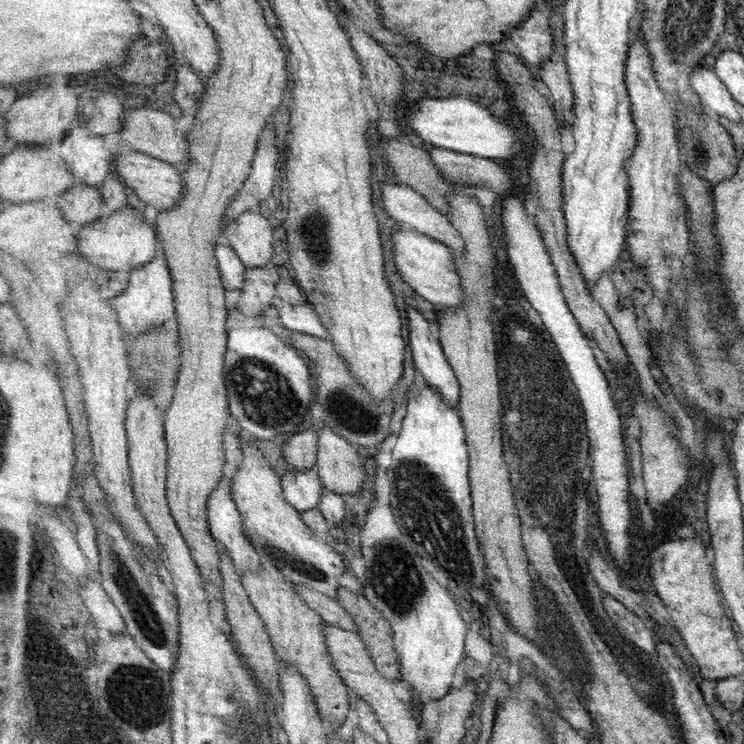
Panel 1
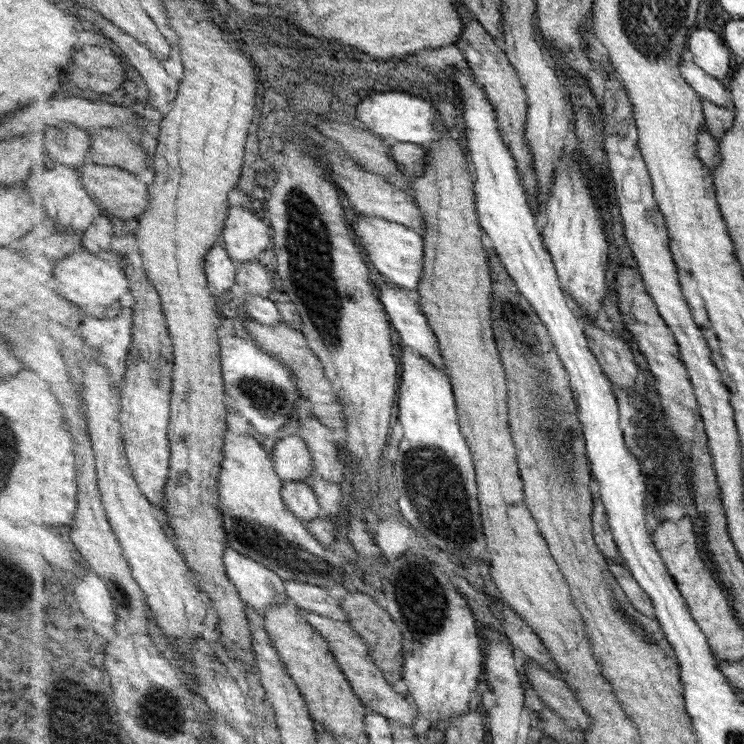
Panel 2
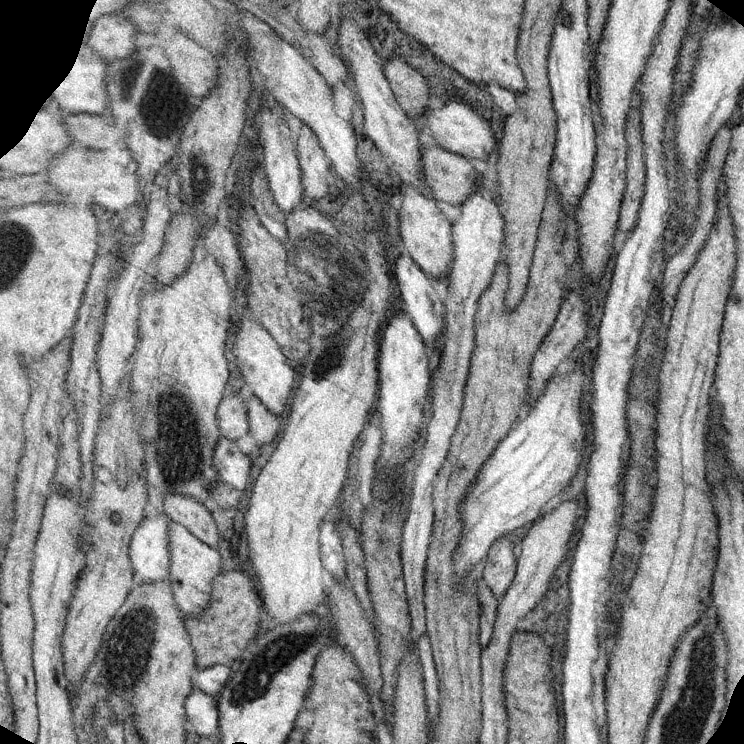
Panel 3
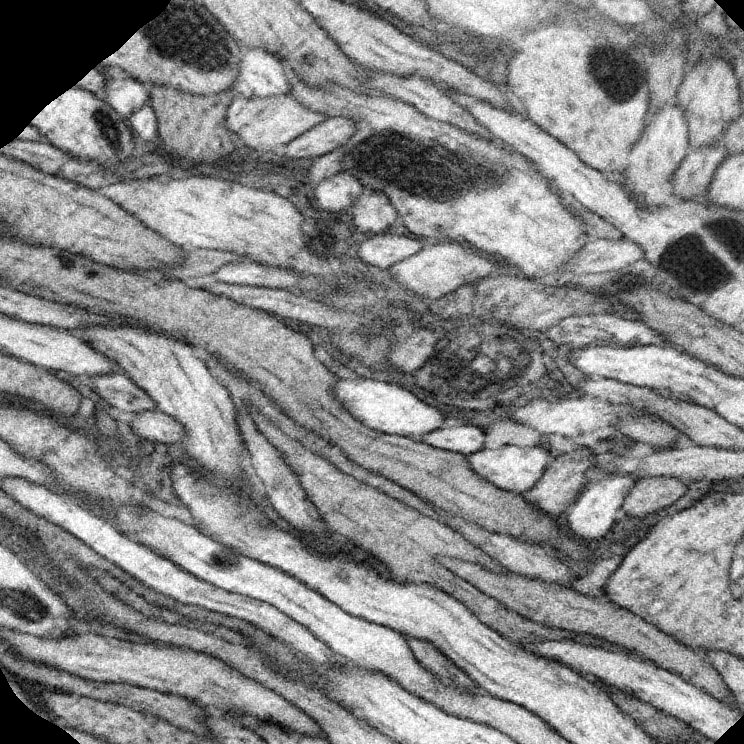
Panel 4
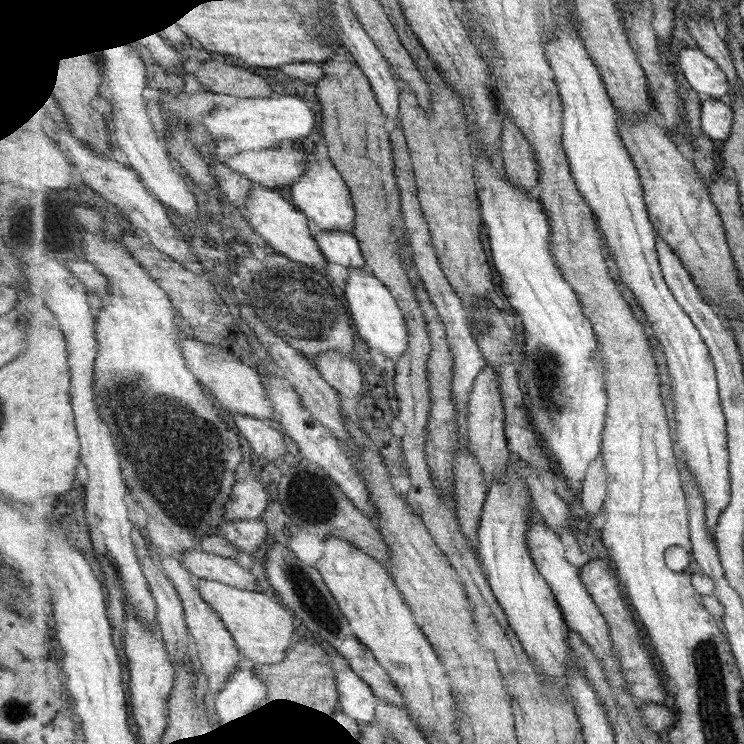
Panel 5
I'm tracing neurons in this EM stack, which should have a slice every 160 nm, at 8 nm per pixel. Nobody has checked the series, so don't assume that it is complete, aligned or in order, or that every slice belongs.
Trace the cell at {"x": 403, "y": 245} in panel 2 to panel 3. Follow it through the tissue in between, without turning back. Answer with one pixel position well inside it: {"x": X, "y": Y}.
{"x": 427, "y": 233}

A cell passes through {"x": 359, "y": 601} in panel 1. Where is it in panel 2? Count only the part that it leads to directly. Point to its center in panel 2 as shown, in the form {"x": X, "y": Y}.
{"x": 386, "y": 640}

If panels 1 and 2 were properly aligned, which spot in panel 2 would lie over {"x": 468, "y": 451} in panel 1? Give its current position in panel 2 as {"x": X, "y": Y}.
{"x": 474, "y": 443}

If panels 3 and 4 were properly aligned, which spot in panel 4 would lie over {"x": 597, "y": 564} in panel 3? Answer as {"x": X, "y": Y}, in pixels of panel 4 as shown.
{"x": 114, "y": 518}

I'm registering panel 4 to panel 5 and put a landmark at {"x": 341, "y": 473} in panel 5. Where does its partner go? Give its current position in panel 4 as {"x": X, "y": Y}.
{"x": 324, "y": 278}

